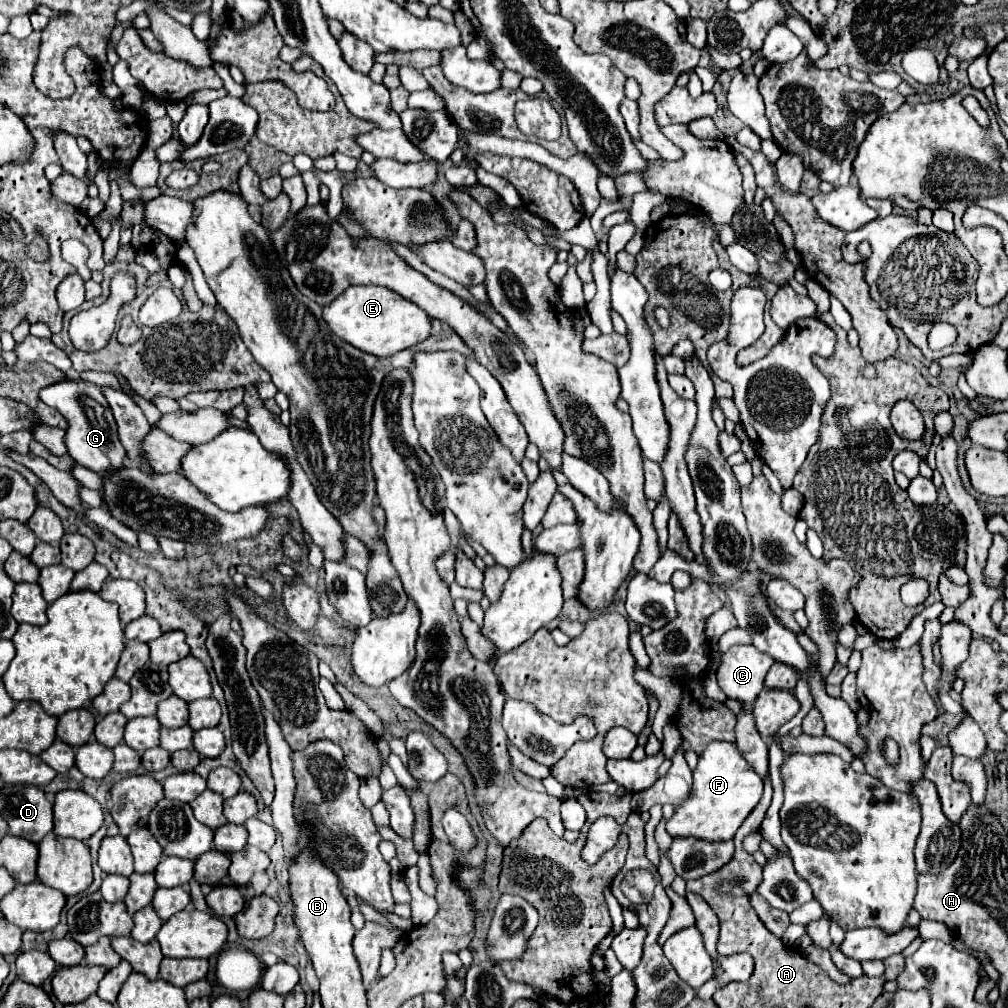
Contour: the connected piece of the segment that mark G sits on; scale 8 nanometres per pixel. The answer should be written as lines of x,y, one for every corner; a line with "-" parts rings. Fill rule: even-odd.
71,378
69,382
57,382
57,384
43,388
39,398
47,406
57,408
69,420
65,444
67,444
69,454
73,456
73,460
77,464
81,464
81,466
85,466
97,474
105,474
105,470
125,468
127,452
117,438
117,424
113,420
111,408
105,402
105,396
101,394
99,386
87,384
79,378

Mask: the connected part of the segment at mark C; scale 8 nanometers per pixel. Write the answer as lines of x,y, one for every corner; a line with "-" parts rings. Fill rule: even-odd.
737,644
725,652
717,680
727,698
753,704
765,688
765,674
771,666
773,658
769,654
761,654
753,644

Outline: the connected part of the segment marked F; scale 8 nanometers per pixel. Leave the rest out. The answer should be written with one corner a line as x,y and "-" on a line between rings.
711,742
705,748
705,752
699,756
699,764
693,770
691,794
681,806
677,806
673,818
667,822
667,832
673,838
695,836
695,838
703,838
703,840
711,840
711,842
729,840
735,836
735,832
739,830
743,820
757,806
757,802
761,800
761,794
763,794
763,780
761,780
761,776
755,774
755,770
749,766
749,762
745,762
745,758
741,758
741,754
737,754
737,744
735,742

